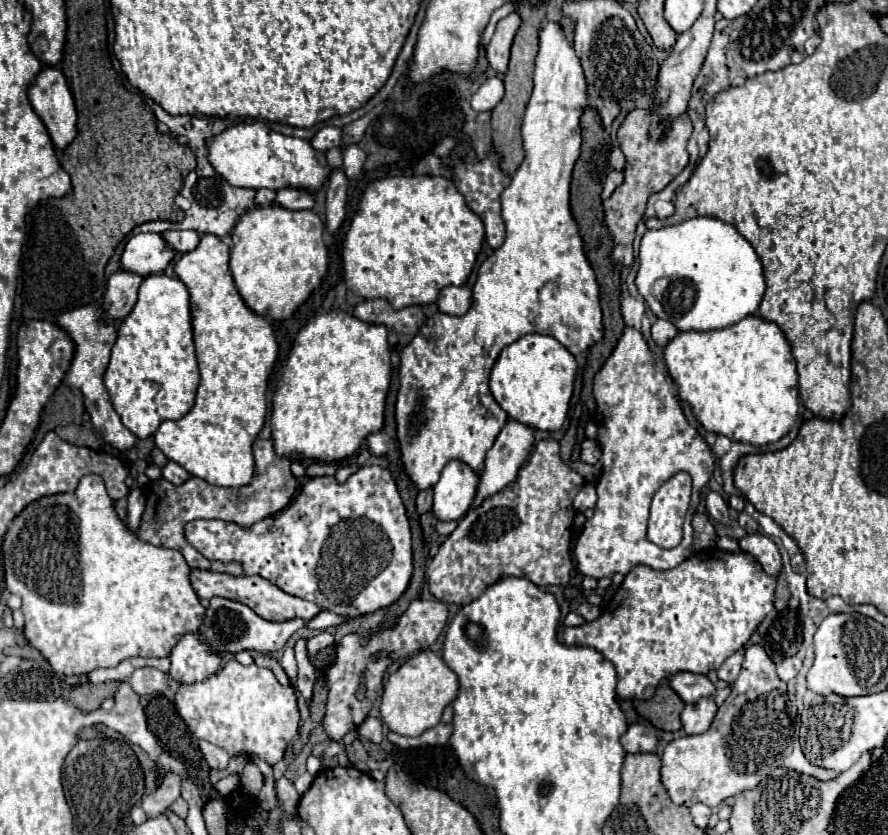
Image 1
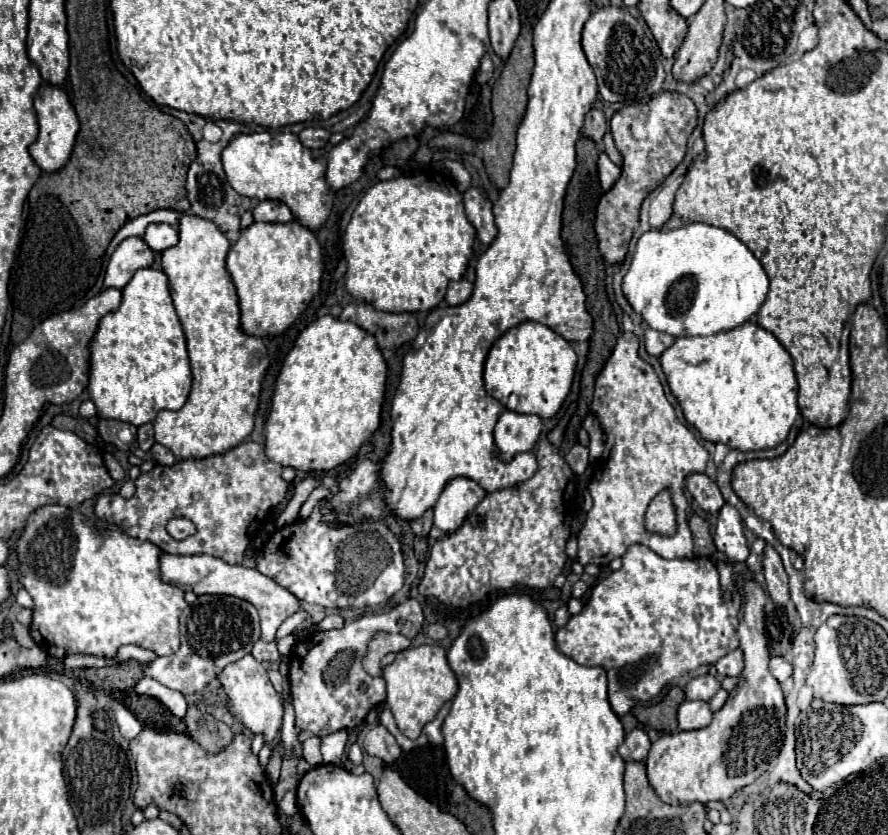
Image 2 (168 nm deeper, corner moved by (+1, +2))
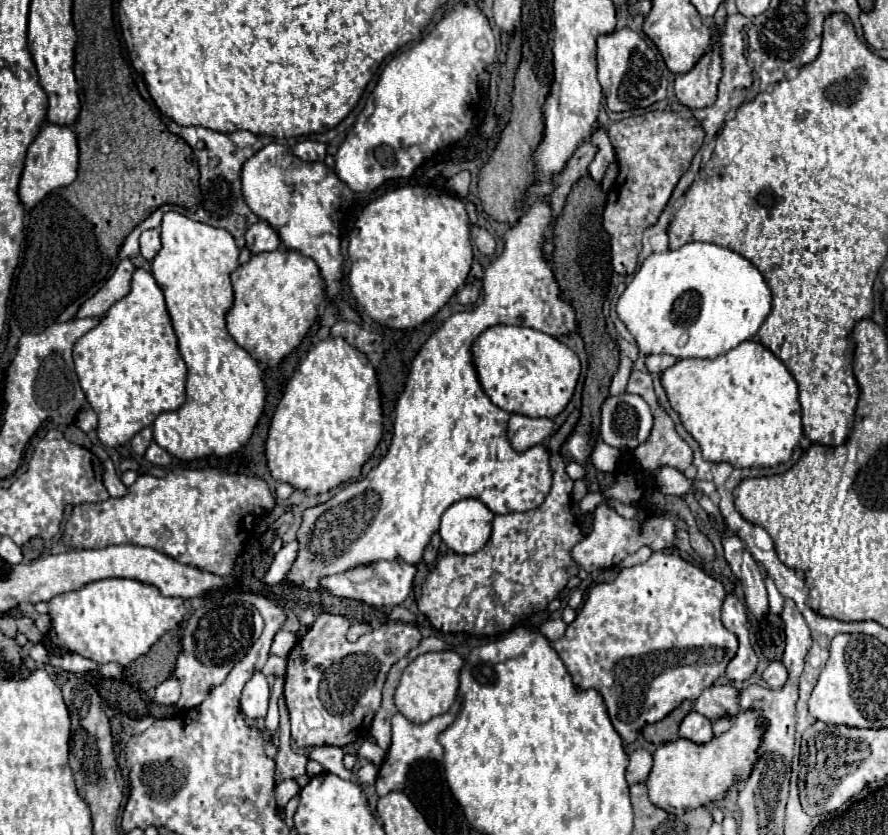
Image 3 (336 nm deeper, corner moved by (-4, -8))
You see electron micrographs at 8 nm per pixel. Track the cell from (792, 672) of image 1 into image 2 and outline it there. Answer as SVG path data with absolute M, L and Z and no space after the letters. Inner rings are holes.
M774 656L770 660L770 672L778 682L784 682L786 678L792 676L792 664L784 656Z

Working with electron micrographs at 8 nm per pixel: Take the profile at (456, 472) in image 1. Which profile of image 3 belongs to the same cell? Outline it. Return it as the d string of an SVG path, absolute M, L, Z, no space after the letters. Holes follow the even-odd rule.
M465 498L449 506L441 518L439 534L457 554L475 554L491 536L493 512L475 498Z

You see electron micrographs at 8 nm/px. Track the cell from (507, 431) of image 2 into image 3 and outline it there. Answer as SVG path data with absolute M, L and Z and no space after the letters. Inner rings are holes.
M511 414L507 436L515 450L523 452L535 444L545 442L547 436L553 432L553 420L551 418L531 418L523 414Z

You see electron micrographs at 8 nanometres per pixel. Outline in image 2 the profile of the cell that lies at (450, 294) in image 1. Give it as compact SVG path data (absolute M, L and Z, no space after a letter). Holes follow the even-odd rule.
M468 280L450 282L448 292L446 292L446 304L448 306L460 306L470 298L470 294L472 294L472 284Z

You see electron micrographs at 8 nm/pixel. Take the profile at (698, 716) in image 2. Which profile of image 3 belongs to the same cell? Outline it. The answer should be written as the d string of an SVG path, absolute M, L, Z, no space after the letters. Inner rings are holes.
M695 710L689 712L683 718L683 722L679 726L679 734L681 734L681 738L687 738L687 740L691 740L695 744L707 744L713 738L711 722L705 716L697 714Z

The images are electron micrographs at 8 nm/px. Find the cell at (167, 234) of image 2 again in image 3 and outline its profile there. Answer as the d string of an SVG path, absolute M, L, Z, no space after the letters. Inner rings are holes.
M153 228L153 230L145 230L139 238L139 246L141 246L141 256L145 260L153 260L155 254L161 250L161 236L159 236L159 230Z

